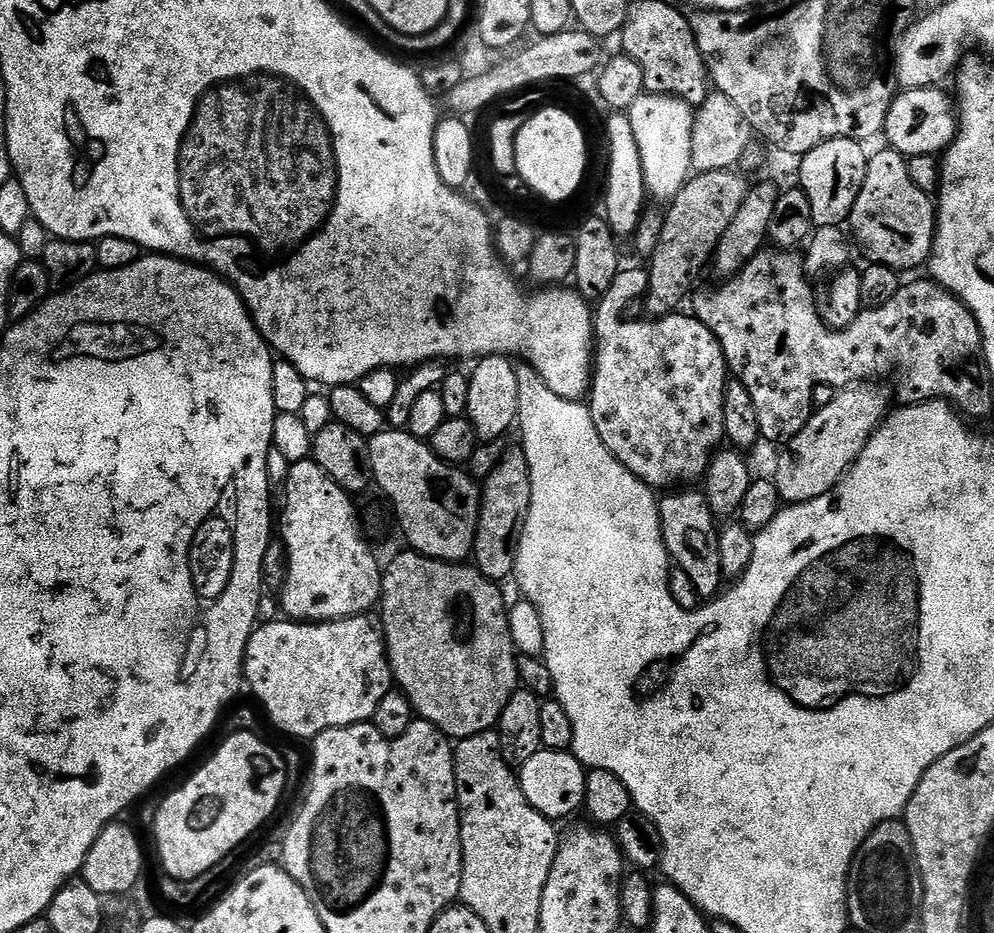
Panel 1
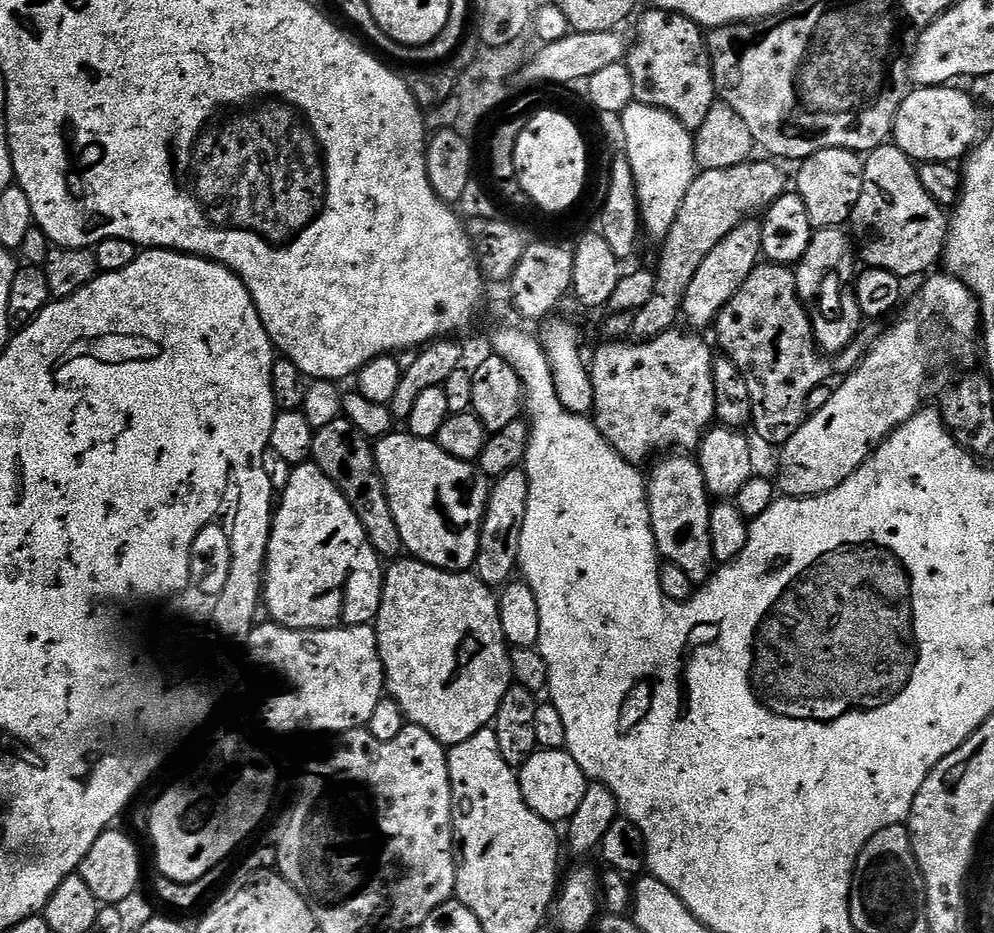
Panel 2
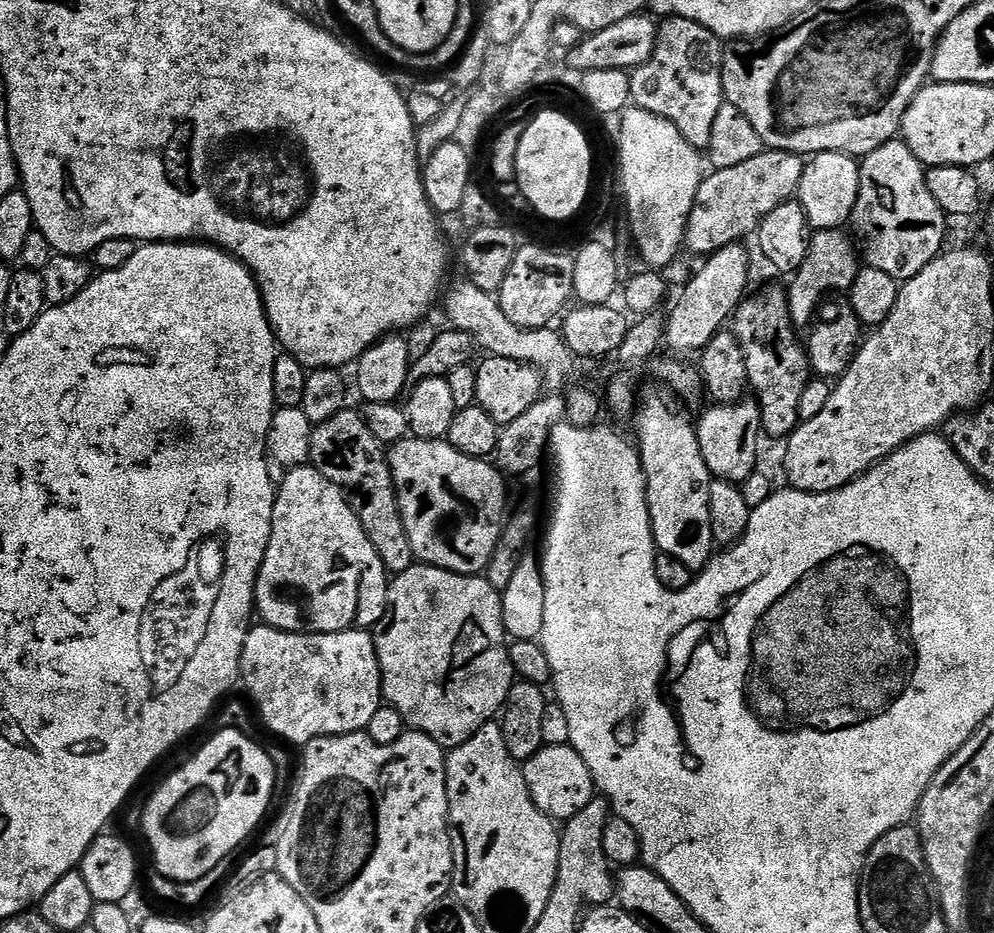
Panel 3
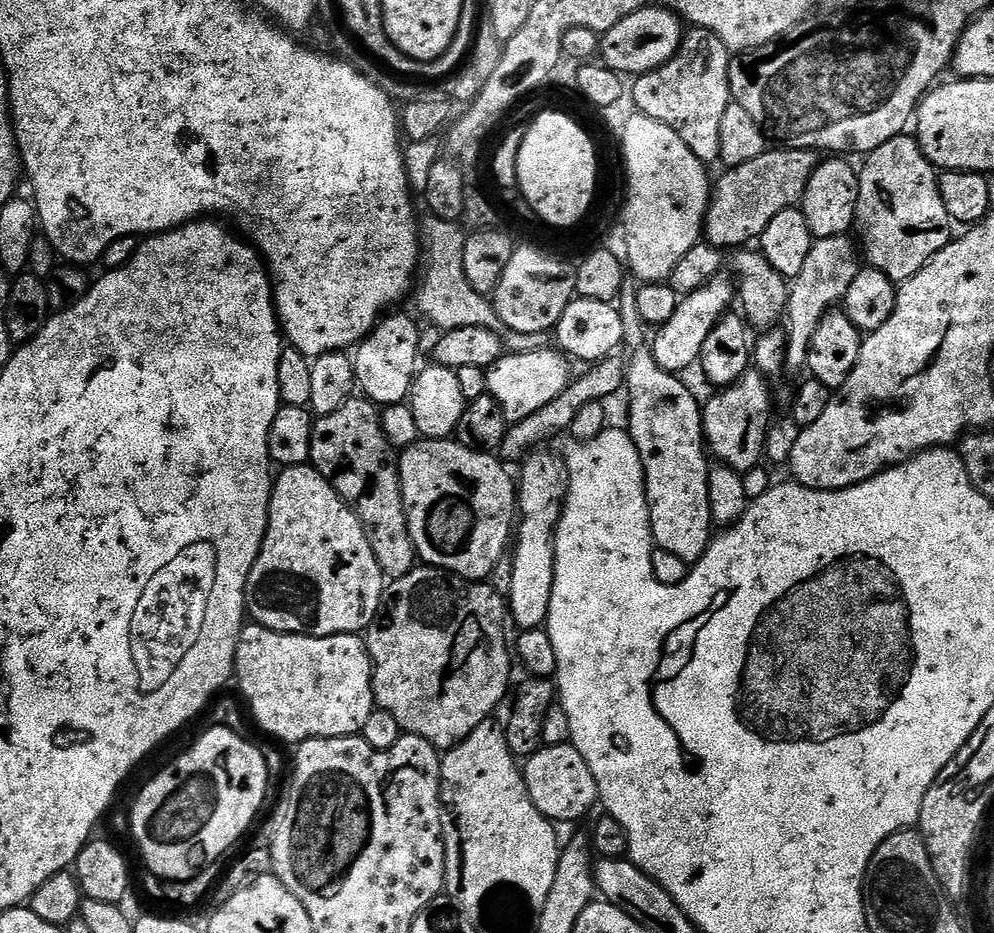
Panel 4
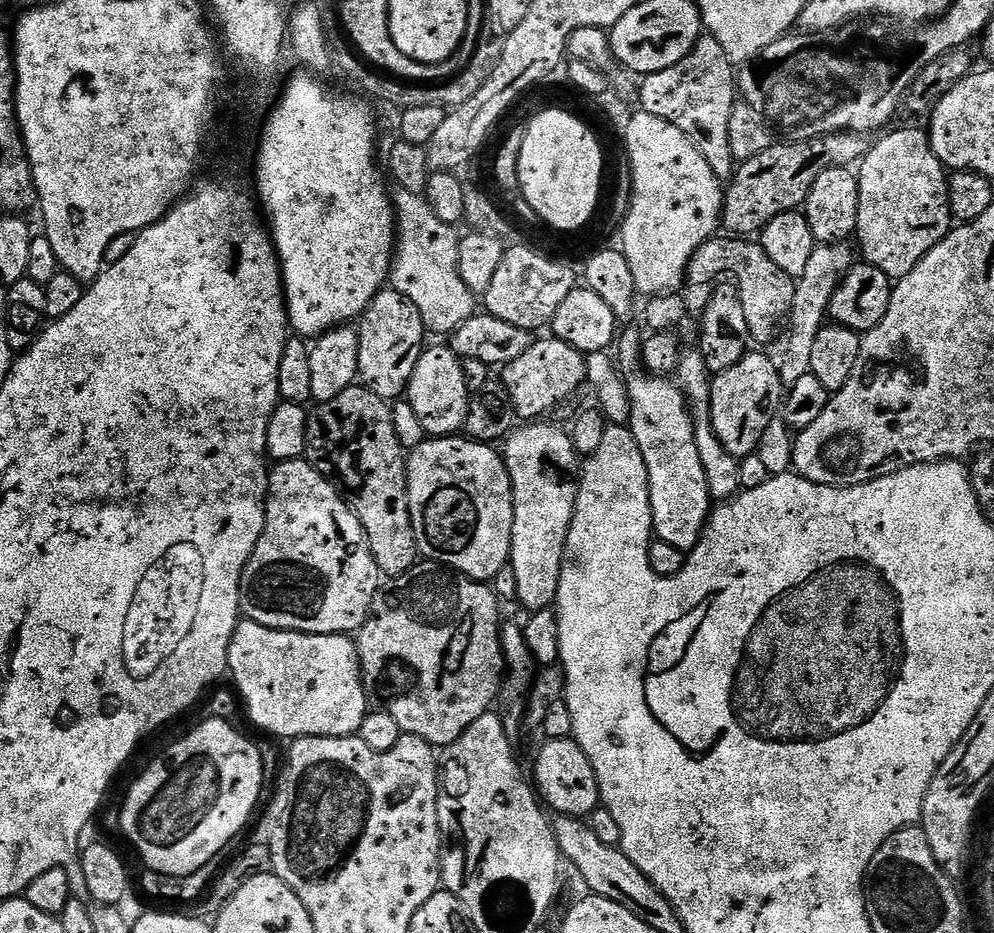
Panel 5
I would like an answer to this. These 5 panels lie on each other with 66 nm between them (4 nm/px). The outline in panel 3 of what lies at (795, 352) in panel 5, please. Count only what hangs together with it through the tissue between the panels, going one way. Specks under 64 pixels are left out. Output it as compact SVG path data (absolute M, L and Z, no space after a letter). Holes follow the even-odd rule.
M826 228L815 231L812 236L810 250L807 251L806 260L793 275L791 286L788 286L788 305L791 308L792 323L798 328L809 327L813 323L813 316L822 298L832 290L849 291L862 267L860 254L853 237L843 229Z

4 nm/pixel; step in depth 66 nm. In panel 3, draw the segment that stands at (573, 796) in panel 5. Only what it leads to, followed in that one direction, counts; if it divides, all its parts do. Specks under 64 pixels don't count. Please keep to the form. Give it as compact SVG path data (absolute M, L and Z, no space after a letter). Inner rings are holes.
M568 744L545 746L538 754L534 754L534 758L523 761L522 767L530 798L534 798L534 806L538 806L538 810L542 810L542 814L546 814L551 820L563 822L574 818L574 814L583 810L586 802L597 795L598 789L596 781L592 779L592 771Z

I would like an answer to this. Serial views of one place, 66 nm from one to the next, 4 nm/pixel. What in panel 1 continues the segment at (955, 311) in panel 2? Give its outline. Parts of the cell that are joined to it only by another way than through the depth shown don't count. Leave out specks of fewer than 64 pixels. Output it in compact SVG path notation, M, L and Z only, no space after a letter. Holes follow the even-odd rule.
M853 386L837 391L826 406L813 411L806 426L792 440L776 464L774 483L785 505L805 504L831 492L856 463L868 439L889 415L888 400L880 386Z

